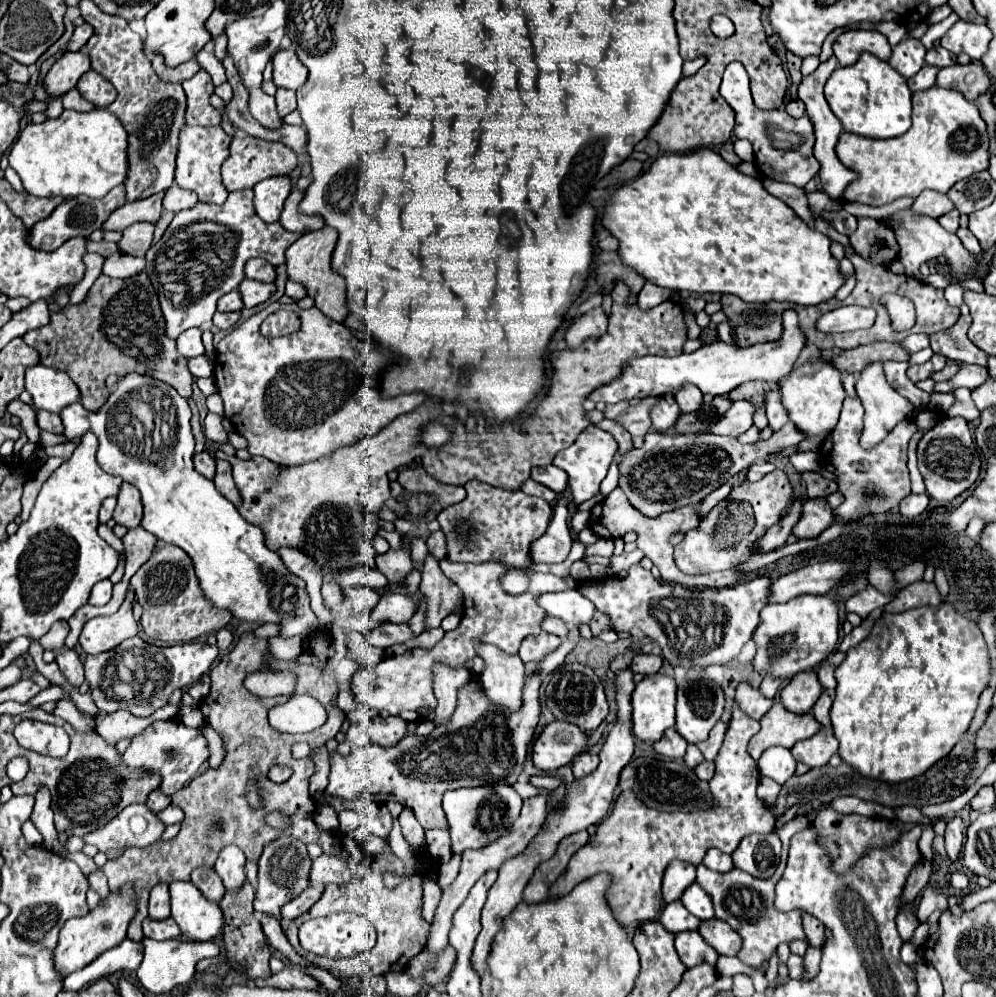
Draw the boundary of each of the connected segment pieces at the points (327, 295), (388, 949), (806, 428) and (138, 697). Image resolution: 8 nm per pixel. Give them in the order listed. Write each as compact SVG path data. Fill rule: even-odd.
M322 227L318 231L306 233L302 235L298 241L294 241L288 249L286 249L286 273L290 281L296 281L300 285L306 287L308 297L314 299L314 305L328 315L330 319L336 321L344 321L348 311L346 311L346 299L344 299L344 281L340 275L336 275L330 269L330 257L336 245L338 233L332 227Z
M422 863L420 869L416 869L414 877L410 877L408 881L396 885L394 889L388 889L384 885L384 877L382 877L382 871L380 869L374 869L370 871L368 877L364 877L362 881L360 879L350 879L350 883L346 885L326 885L322 897L312 905L312 909L300 917L296 917L294 921L282 921L282 929L284 929L284 935L288 937L292 949L302 955L304 959L308 959L310 963L318 965L320 969L324 971L334 971L338 973L340 977L360 977L360 975L368 975L372 971L372 963L374 963L374 973L376 975L386 975L386 971L398 961L398 957L402 957L406 951L408 955L416 955L420 953L420 949L424 947L424 939L426 939L426 933L430 929L430 923L422 917L422 879L426 877L426 873L432 869L434 865L432 863ZM328 913L358 913L358 915L364 915L368 921L372 921L372 925L378 929L378 943L376 947L382 947L380 949L372 949L372 951L366 951L366 953L360 953L360 955L354 955L350 959L324 959L324 957L318 957L318 955L312 955L312 953L306 953L302 951L300 943L298 943L298 927L312 919L312 917L320 917L320 915L328 915Z
M818 355L818 357L810 357L808 361L796 365L794 371L790 373L790 377L780 387L782 403L784 403L784 409L788 411L788 419L796 425L796 429L804 437L826 439L838 423L842 401L846 397L840 371L834 369L832 363L824 361L824 359L826 357Z
M132 637L112 651L86 655L84 673L86 683L90 685L92 699L100 713L114 713L122 705L130 705L132 715L148 717L168 703L168 693L172 689L186 689L196 683L210 669L218 653L218 647L204 645L202 641L156 647L140 641L140 637Z

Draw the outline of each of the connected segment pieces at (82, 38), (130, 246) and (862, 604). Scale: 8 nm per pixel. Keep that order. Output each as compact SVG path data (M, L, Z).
M84 23L84 25L76 27L74 29L74 35L72 35L70 43L68 43L68 51L80 51L88 43L88 39L92 35L94 35L94 27L90 23Z
M134 223L132 227L126 227L120 239L120 249L132 251L132 255L136 257L144 257L152 245L154 227L156 223Z
M870 585L866 591L854 595L852 599L846 601L846 611L854 611L854 613L858 613L862 619L866 619L874 609L884 607L892 597L894 597L894 595L884 597L880 591L876 591L876 589Z

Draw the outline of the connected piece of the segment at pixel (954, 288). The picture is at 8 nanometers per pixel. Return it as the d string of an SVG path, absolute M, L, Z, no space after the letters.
M950 285L950 287L944 289L944 293L946 293L946 301L952 307L960 307L962 305L962 293L964 293L962 285Z

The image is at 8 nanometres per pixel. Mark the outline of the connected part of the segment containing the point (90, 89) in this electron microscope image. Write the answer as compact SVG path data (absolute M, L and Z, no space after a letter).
M86 71L80 81L78 81L78 91L84 99L96 103L98 107L104 107L104 105L110 105L114 99L116 99L116 89L102 77L98 75L96 71Z

